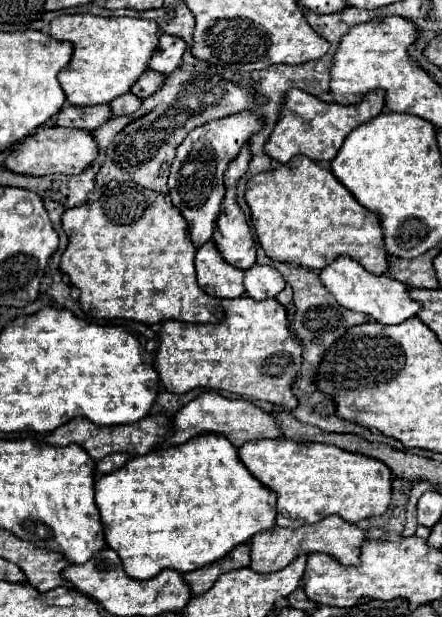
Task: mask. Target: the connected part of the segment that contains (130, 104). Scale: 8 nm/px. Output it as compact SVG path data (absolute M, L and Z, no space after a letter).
M124 93L124 97L116 97L116 101L112 101L110 109L112 109L112 115L130 115L134 113L138 107L142 105L142 99L136 97L134 93Z

